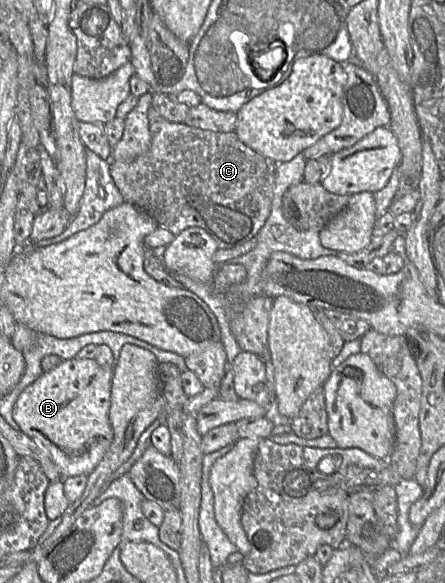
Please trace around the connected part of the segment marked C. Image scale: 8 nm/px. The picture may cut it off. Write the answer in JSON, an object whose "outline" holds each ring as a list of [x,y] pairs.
{"outline":[[[151,105],[148,110],[148,121],[149,130],[151,134],[151,143],[149,149],[144,154],[140,155],[139,157],[130,162],[118,162],[111,160],[110,174],[115,182],[115,185],[122,194],[124,201],[131,203],[139,209],[149,213],[159,226],[165,227],[175,236],[180,234],[183,230],[194,226],[206,230],[215,241],[218,249],[233,248],[235,246],[243,244],[252,237],[256,236],[259,230],[265,224],[270,214],[276,166],[279,162],[275,162],[272,159],[266,158],[265,156],[261,155],[260,153],[245,145],[239,139],[235,131],[215,132],[211,130],[191,127],[184,122],[171,122],[163,118],[153,105]]]}

